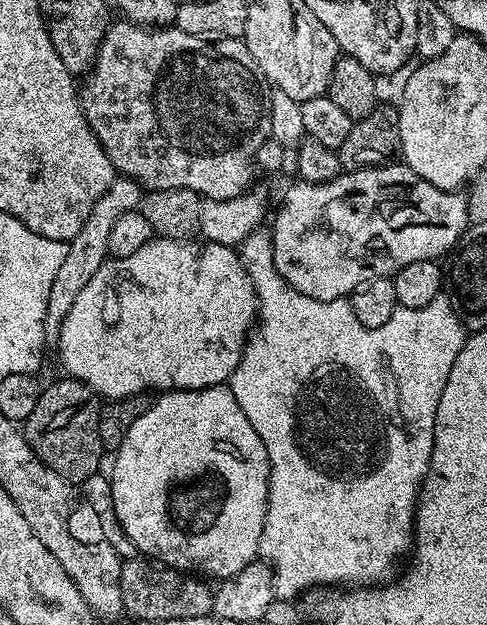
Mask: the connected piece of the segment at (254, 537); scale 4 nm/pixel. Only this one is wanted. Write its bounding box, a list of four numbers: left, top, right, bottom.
[109,384,271,580]

